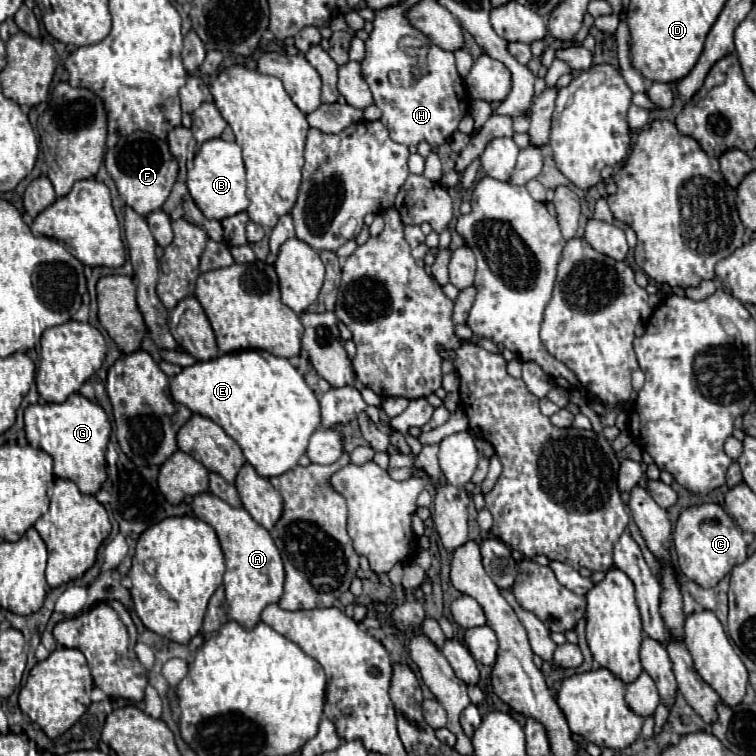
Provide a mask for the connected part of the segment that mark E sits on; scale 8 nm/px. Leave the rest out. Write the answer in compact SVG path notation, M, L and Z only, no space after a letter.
M237 351L199 361L171 379L171 395L193 413L209 417L239 443L245 459L261 477L275 477L297 467L307 441L321 425L319 401L303 375L285 357L267 351Z

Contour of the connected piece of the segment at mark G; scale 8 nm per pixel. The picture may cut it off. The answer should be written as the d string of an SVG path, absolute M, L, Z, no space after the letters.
M73 393L65 403L37 403L25 409L27 441L35 449L43 449L53 457L53 473L71 479L85 495L95 495L107 479L105 453L111 423L103 407L89 401L81 393Z

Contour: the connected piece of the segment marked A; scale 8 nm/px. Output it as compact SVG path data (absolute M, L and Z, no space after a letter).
M213 493L195 495L191 507L199 519L203 519L215 529L225 553L226 571L223 587L225 587L227 617L231 621L241 623L245 629L255 627L261 611L269 603L277 603L283 595L285 571L279 549L275 547L269 531L263 529L259 523L255 523L243 507L231 507Z

